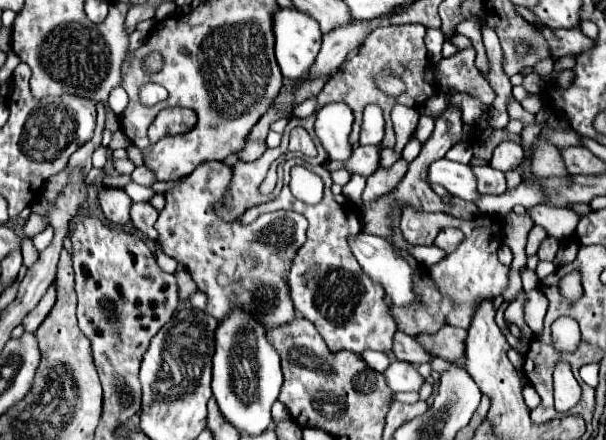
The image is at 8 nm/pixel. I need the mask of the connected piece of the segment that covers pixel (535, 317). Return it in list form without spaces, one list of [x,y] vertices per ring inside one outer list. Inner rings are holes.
[[[532,289],[526,293],[526,299],[524,299],[524,319],[528,323],[528,327],[538,335],[538,331],[542,331],[542,321],[544,321],[544,315],[546,315],[546,309],[548,309],[548,299],[546,295],[538,289]]]

